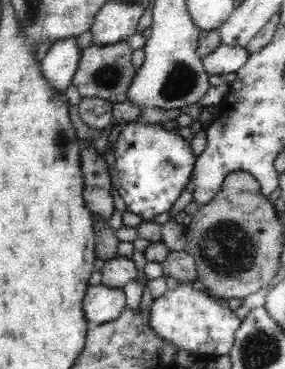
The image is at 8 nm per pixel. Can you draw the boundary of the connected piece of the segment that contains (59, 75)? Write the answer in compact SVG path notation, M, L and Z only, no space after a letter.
M77 38L52 43L41 61L42 74L58 92L66 92L78 68L81 53Z

